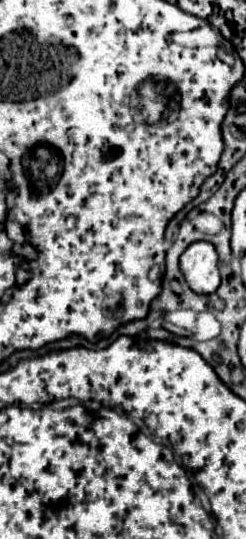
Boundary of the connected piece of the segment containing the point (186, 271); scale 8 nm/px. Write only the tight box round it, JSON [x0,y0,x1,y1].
[181,241,221,295]

